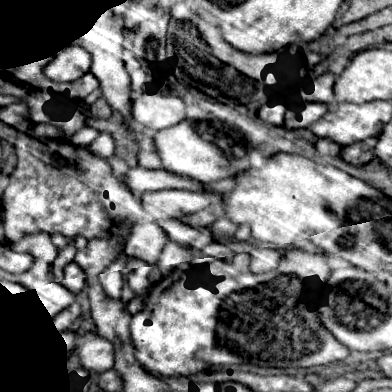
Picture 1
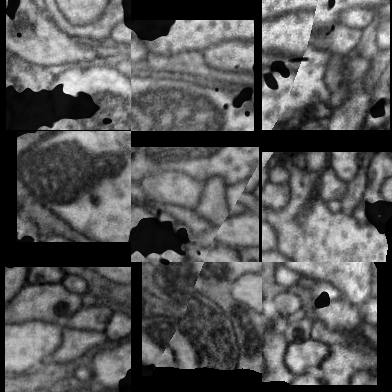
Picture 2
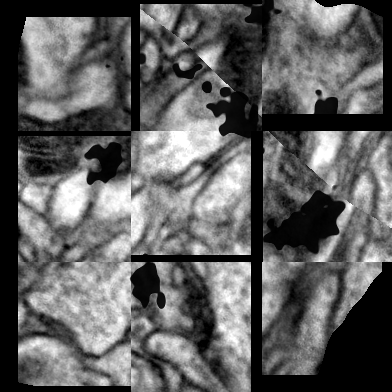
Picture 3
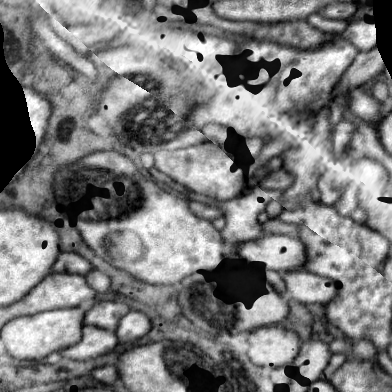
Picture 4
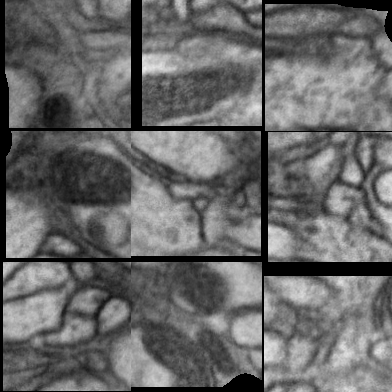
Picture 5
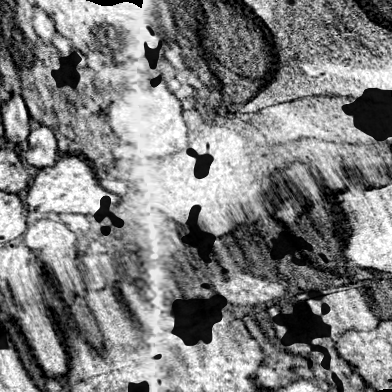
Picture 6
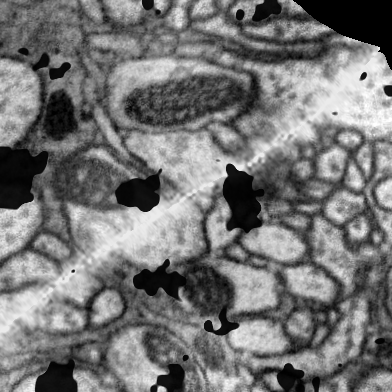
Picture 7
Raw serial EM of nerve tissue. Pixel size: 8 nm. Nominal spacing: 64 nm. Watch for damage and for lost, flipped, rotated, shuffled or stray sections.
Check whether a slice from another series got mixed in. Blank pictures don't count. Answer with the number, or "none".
6

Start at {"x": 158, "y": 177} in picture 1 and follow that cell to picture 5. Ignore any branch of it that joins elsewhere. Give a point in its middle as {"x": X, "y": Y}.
{"x": 301, "y": 291}

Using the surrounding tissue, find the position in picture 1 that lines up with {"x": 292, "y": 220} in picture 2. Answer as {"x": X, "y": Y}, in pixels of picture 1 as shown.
{"x": 120, "y": 222}

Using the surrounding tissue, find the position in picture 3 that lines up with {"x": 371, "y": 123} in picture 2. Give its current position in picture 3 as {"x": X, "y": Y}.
{"x": 170, "y": 376}

